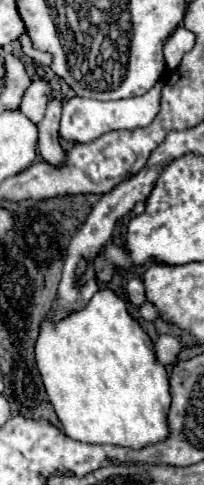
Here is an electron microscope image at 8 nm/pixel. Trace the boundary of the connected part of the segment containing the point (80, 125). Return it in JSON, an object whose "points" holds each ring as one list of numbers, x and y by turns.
{"points":[[158,82,154,88,150,88,146,94,136,96,136,98,126,98,126,100,110,100,110,102,100,102,100,100,88,100,88,98,68,98,64,102,62,110,62,120,60,120,60,136,70,142,92,142,104,132,110,130,128,130,128,128,138,128,138,126,148,126,154,116,160,110,160,90,164,82]]}

